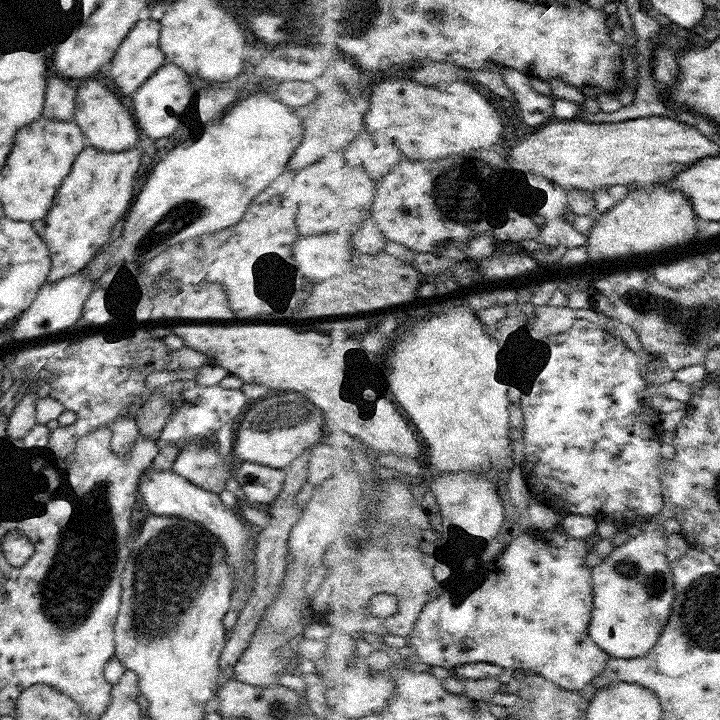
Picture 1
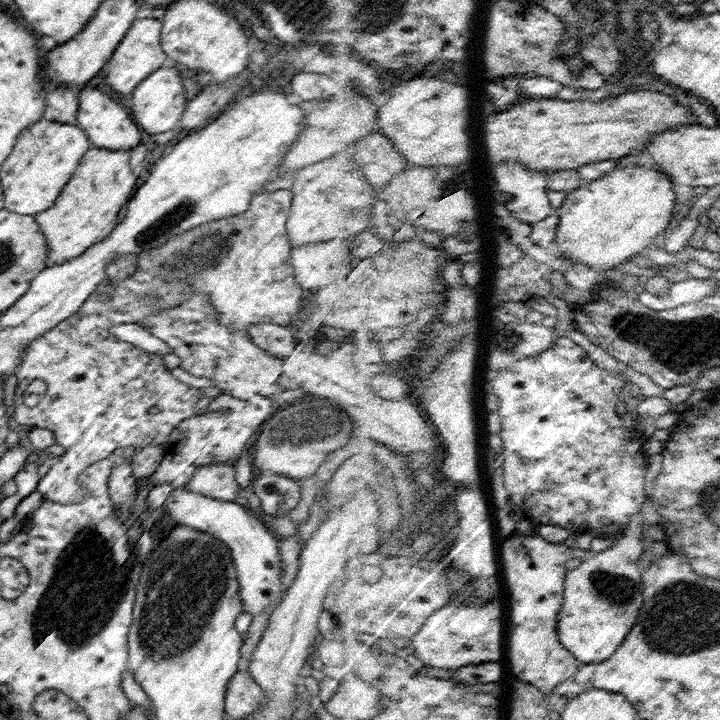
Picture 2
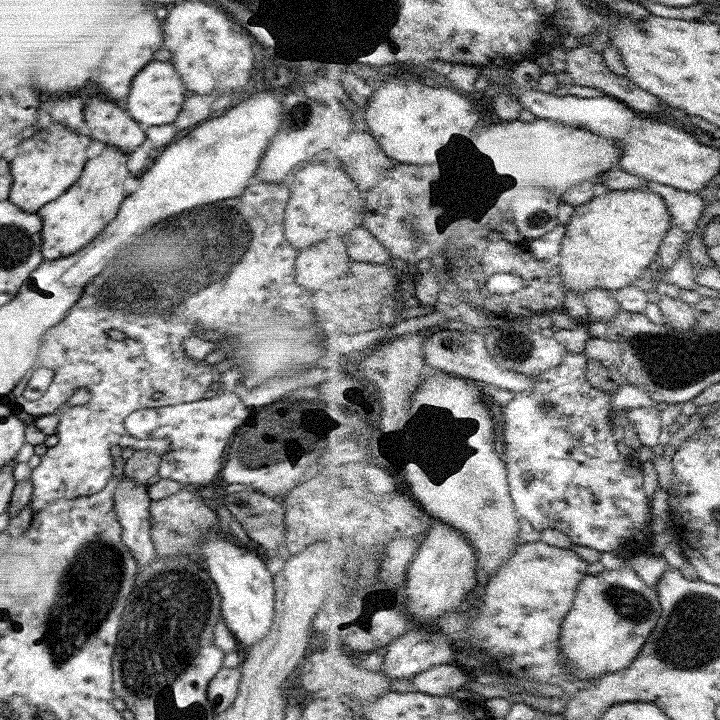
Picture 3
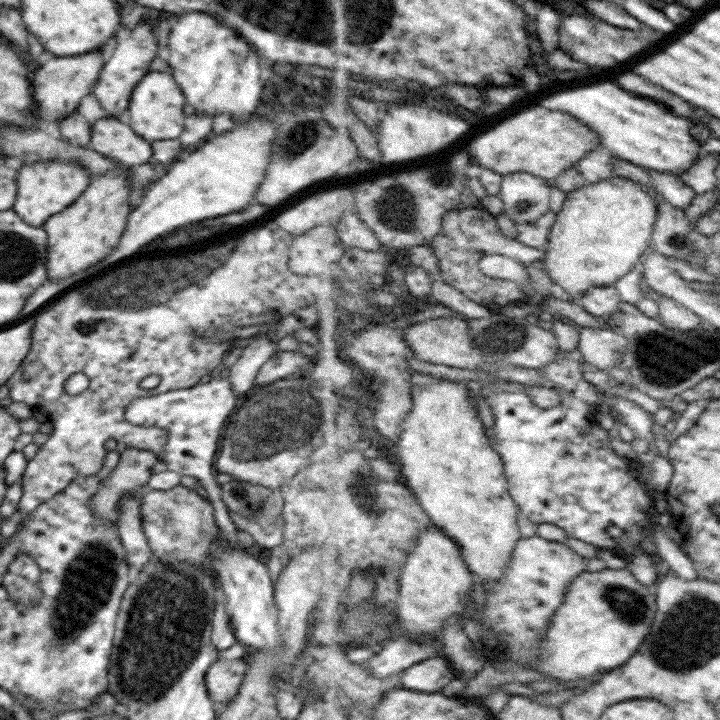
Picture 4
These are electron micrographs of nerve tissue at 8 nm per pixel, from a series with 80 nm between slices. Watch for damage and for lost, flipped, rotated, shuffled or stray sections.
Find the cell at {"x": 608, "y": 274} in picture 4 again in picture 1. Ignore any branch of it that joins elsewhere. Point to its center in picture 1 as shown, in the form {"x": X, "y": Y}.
{"x": 650, "y": 238}

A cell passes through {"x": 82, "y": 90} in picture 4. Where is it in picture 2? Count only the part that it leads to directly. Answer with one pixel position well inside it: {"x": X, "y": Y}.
{"x": 74, "y": 63}

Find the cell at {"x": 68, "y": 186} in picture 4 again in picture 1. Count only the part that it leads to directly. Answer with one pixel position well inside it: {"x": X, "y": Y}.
{"x": 43, "y": 154}

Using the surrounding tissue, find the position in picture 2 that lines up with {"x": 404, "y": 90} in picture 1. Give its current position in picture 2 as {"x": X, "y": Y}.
{"x": 429, "y": 82}

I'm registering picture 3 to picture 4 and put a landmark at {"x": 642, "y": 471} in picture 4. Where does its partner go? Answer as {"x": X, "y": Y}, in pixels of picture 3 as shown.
{"x": 644, "y": 476}

